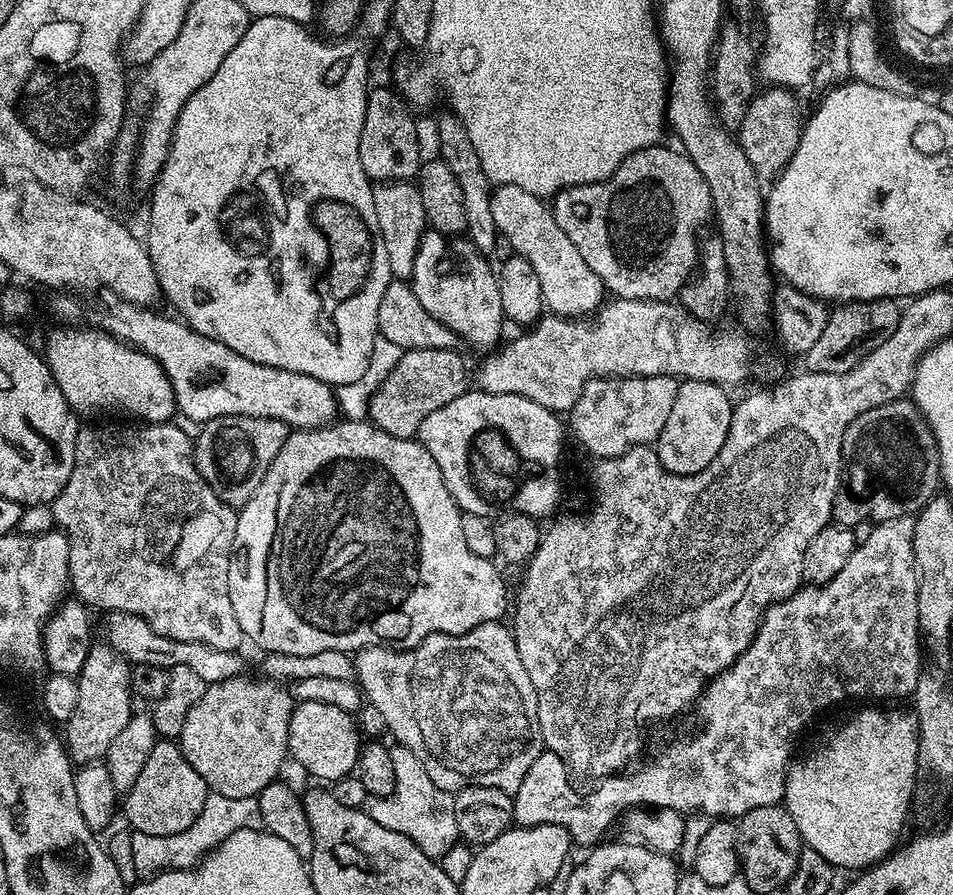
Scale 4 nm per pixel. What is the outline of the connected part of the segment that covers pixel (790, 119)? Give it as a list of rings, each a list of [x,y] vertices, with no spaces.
[[[765,87],[752,97],[746,118],[742,118],[738,139],[746,158],[750,158],[750,166],[761,181],[775,180],[788,165],[790,158],[794,158],[794,150],[798,150],[802,115],[800,116],[800,104],[796,101],[796,96],[797,93],[791,88]]]

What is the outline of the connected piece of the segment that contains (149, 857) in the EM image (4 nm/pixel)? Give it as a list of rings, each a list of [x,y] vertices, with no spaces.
[[[211,793],[206,798],[206,806],[202,806],[202,814],[182,830],[182,834],[155,836],[132,832],[130,835],[130,850],[134,857],[134,870],[137,877],[151,878],[158,872],[167,872],[178,868],[194,868],[211,849],[217,848],[223,840],[230,838],[234,830],[260,828],[259,802],[257,797],[222,798],[222,794]]]

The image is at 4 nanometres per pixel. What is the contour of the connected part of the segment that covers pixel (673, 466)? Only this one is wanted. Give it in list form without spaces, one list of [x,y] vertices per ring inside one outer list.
[[[680,380],[677,383],[674,406],[654,445],[656,456],[667,472],[679,476],[698,474],[698,470],[706,470],[706,466],[718,458],[718,450],[722,450],[730,430],[734,407],[733,397],[728,397],[724,392],[727,391],[721,385],[701,380]]]

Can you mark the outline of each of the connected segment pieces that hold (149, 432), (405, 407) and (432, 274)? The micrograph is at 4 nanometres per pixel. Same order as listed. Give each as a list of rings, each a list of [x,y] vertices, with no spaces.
[[[100,422],[97,428],[81,427],[79,434],[74,442],[74,470],[70,470],[70,478],[66,482],[64,489],[56,495],[56,499],[50,505],[52,516],[56,519],[55,527],[63,532],[68,537],[68,545],[70,546],[70,566],[68,567],[68,577],[70,579],[70,588],[74,593],[75,599],[83,600],[88,605],[89,609],[104,608],[103,610],[111,610],[114,612],[129,612],[141,616],[146,622],[150,622],[150,626],[154,626],[154,630],[158,630],[158,634],[166,634],[166,638],[174,638],[182,642],[202,642],[214,646],[214,650],[226,650],[227,652],[235,652],[241,646],[240,643],[245,643],[246,637],[242,626],[238,626],[238,617],[234,615],[234,605],[230,603],[230,582],[228,575],[230,574],[230,560],[232,558],[232,543],[236,537],[236,517],[237,509],[230,507],[226,502],[222,502],[222,498],[218,498],[218,494],[209,484],[204,481],[202,474],[196,468],[196,459],[192,456],[194,440],[191,435],[187,436],[180,428],[175,428],[175,423],[165,422],[163,424],[145,424],[141,423],[140,428],[127,428],[127,423],[124,422]]]
[[[450,348],[404,350],[397,365],[378,386],[368,404],[371,423],[394,438],[413,439],[429,414],[434,414],[434,410],[440,409],[441,406],[446,406],[446,402],[454,402],[454,398],[458,398],[469,387],[470,372],[464,369],[464,360],[458,353],[459,351]]]
[[[428,230],[420,239],[410,277],[418,302],[422,302],[428,313],[434,314],[434,318],[445,324],[463,343],[465,340],[476,348],[488,348],[484,350],[495,349],[501,343],[500,335],[506,327],[497,273],[488,265],[488,260],[489,257],[463,235],[444,236]]]

